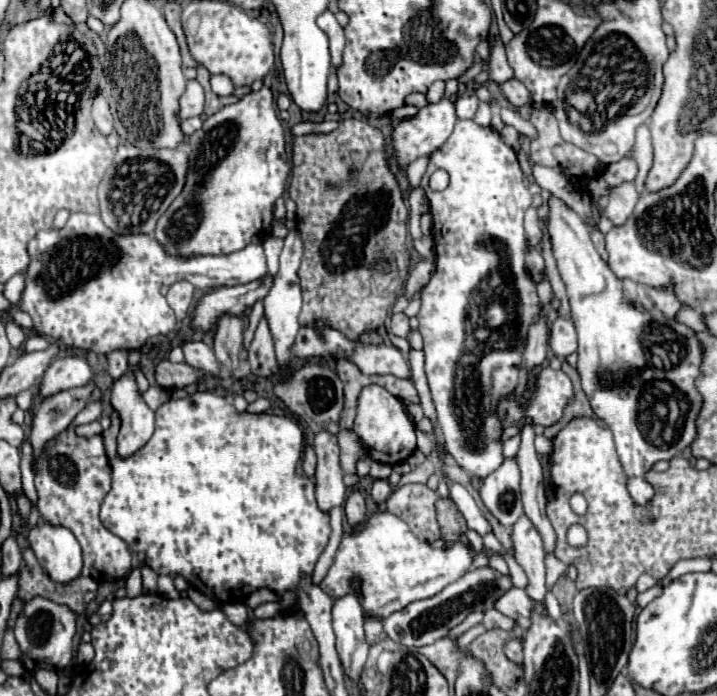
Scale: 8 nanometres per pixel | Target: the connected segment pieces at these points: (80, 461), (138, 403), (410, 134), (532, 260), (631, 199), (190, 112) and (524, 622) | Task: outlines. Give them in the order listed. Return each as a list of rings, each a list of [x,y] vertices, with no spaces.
[[[67,428],[57,438],[49,440],[47,448],[45,448],[45,456],[41,456],[35,464],[35,486],[37,486],[37,494],[39,494],[37,508],[41,512],[41,518],[51,526],[69,528],[75,534],[75,538],[79,540],[79,544],[83,548],[83,562],[85,562],[83,576],[91,576],[97,582],[105,582],[105,580],[119,580],[129,574],[131,552],[129,552],[127,544],[121,538],[117,538],[115,534],[111,534],[99,520],[101,502],[103,502],[105,494],[111,490],[111,468],[109,468],[109,460],[107,460],[101,436],[83,438],[83,436],[77,436],[73,428]]]
[[[129,366],[127,374],[117,378],[111,386],[111,406],[121,418],[121,430],[117,436],[117,452],[121,458],[129,458],[143,448],[155,428],[155,414],[141,398],[135,370],[139,370],[139,366]]]
[[[443,98],[437,104],[429,104],[419,110],[417,116],[403,120],[393,130],[393,146],[401,166],[413,162],[421,154],[431,154],[445,144],[457,122],[455,104]]]
[[[530,247],[525,257],[526,268],[535,282],[539,282],[545,273],[542,254],[536,248]]]
[[[623,182],[619,186],[613,186],[611,188],[609,204],[605,208],[607,218],[615,226],[621,226],[631,216],[637,200],[639,200],[639,192],[637,192],[637,188],[635,188],[633,182]]]
[[[189,80],[187,82],[187,90],[181,96],[181,118],[191,118],[191,116],[201,116],[203,114],[203,102],[205,102],[205,94],[203,88],[197,80]]]
[[[511,588],[505,596],[501,596],[495,602],[495,608],[499,612],[503,612],[505,616],[513,618],[521,628],[527,630],[531,626],[531,610],[535,610],[535,602],[531,602],[531,598],[527,598],[525,590]]]

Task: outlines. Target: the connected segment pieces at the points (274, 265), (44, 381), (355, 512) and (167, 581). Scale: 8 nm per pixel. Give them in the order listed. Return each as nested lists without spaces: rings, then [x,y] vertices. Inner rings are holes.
[[[267,236],[263,240],[263,248],[265,248],[269,272],[275,274],[279,270],[279,254],[281,254],[281,248],[283,248],[283,240],[281,238],[275,238],[275,236]]]
[[[81,356],[57,358],[41,378],[37,400],[41,402],[51,394],[59,394],[63,390],[77,388],[77,386],[87,386],[87,382],[91,380],[91,377],[89,378],[91,374],[93,370],[89,368],[89,362]]]
[[[353,488],[351,492],[349,492],[349,496],[347,496],[347,500],[345,500],[345,516],[347,516],[347,522],[355,528],[355,526],[359,526],[363,520],[365,520],[365,512],[367,512],[367,508],[365,508],[365,498],[363,498],[363,494],[357,490],[357,488]]]
[[[159,575],[158,593],[167,596],[169,599],[178,599],[181,597],[180,592],[174,586],[173,578],[167,575]]]

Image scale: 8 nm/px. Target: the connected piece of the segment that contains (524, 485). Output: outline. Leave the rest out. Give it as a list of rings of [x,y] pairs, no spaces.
[[[527,422],[521,430],[521,446],[517,452],[519,468],[521,468],[521,496],[525,514],[531,518],[535,528],[543,536],[543,544],[547,552],[555,550],[555,530],[545,514],[545,488],[543,488],[543,468],[537,458],[535,446],[535,424]]]

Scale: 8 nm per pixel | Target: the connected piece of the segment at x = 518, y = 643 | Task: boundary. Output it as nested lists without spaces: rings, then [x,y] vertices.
[[[511,640],[505,644],[505,654],[513,662],[523,662],[523,640]]]

